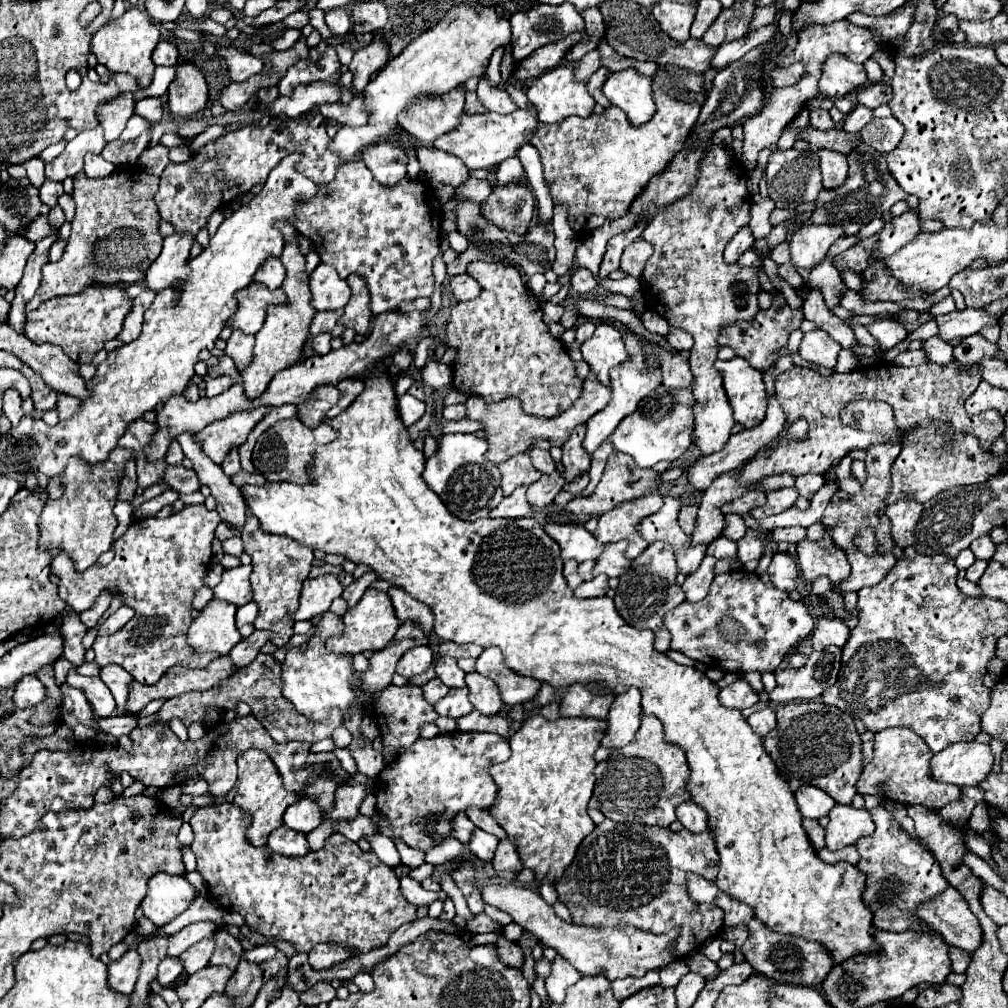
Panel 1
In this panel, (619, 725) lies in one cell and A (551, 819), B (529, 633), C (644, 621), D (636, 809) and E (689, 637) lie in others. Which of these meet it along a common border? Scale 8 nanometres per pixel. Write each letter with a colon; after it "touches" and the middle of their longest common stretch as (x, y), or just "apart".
A: touches (605, 732)
B: touches (639, 693)
C: apart
D: touches (634, 735)
E: apart

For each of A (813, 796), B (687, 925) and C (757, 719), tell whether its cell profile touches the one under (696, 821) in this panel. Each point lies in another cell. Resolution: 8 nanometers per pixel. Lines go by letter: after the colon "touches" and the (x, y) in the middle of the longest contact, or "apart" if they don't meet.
A: apart
B: touches (693, 831)
C: apart

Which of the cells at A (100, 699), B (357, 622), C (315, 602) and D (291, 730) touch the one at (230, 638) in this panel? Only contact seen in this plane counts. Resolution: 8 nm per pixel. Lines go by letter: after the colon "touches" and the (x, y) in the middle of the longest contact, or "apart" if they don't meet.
A: apart
B: apart
C: apart
D: apart

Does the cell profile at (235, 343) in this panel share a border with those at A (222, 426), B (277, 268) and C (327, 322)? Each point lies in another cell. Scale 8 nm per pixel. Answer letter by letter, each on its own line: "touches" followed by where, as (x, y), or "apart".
A: apart
B: apart
C: apart

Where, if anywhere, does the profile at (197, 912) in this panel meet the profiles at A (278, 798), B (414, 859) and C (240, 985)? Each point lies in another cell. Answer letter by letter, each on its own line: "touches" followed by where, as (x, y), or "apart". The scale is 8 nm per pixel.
A: apart
B: apart
C: apart

